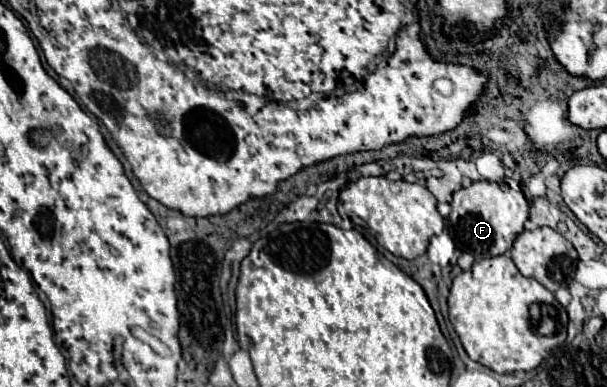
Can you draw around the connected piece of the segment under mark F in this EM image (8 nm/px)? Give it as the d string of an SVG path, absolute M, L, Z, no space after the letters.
M475 181L453 193L451 215L447 217L451 235L459 251L481 257L497 257L511 249L515 237L523 231L529 217L529 203L521 190L513 190L506 183Z

